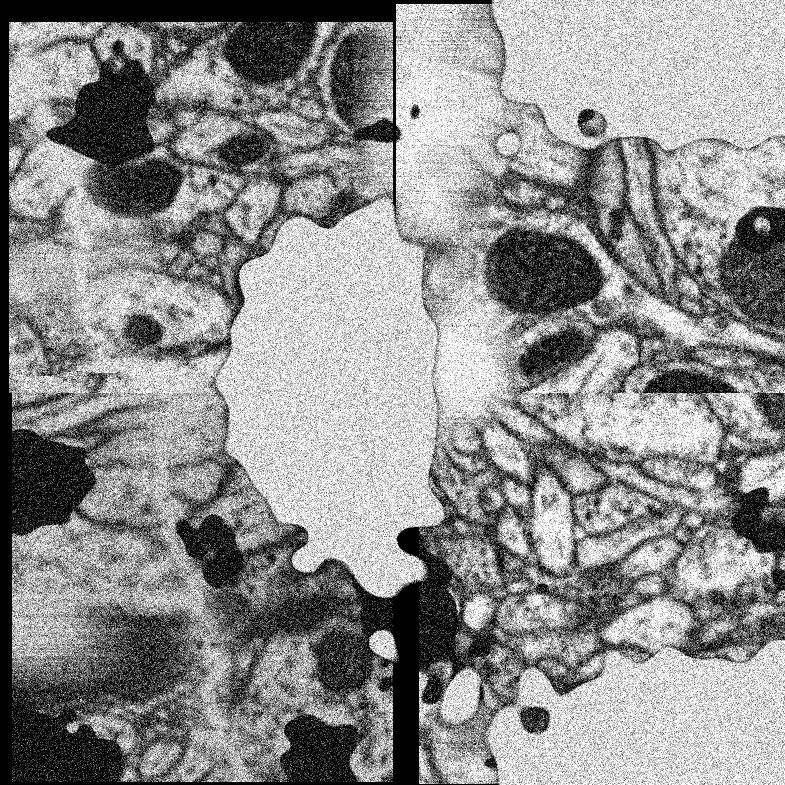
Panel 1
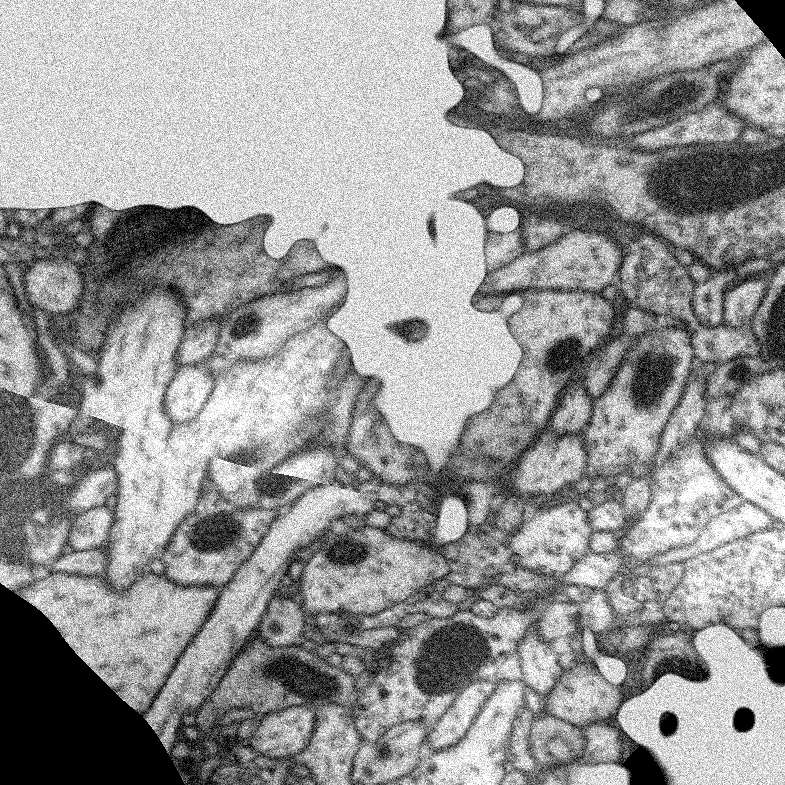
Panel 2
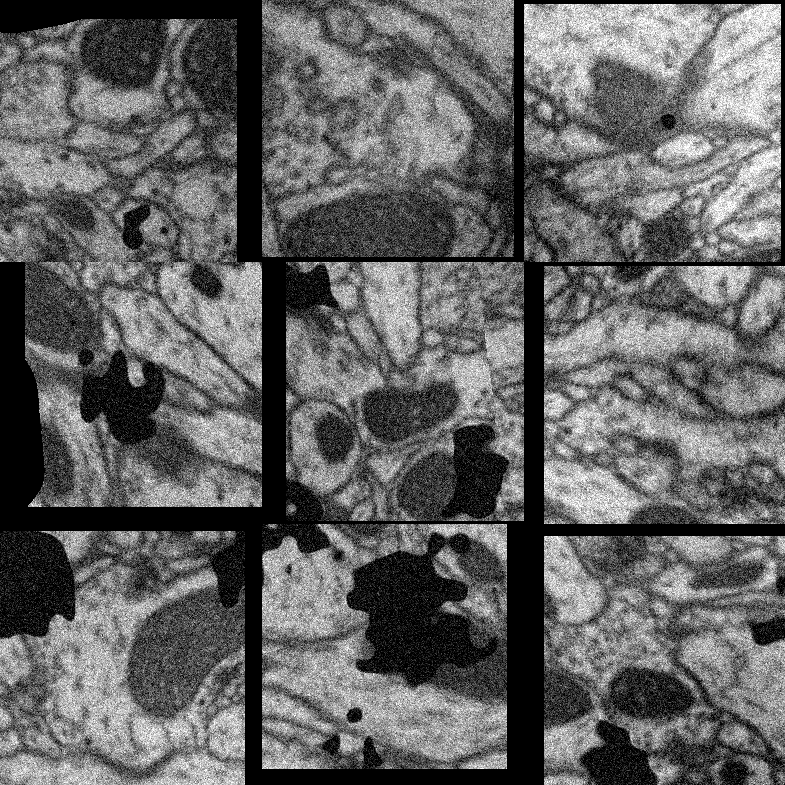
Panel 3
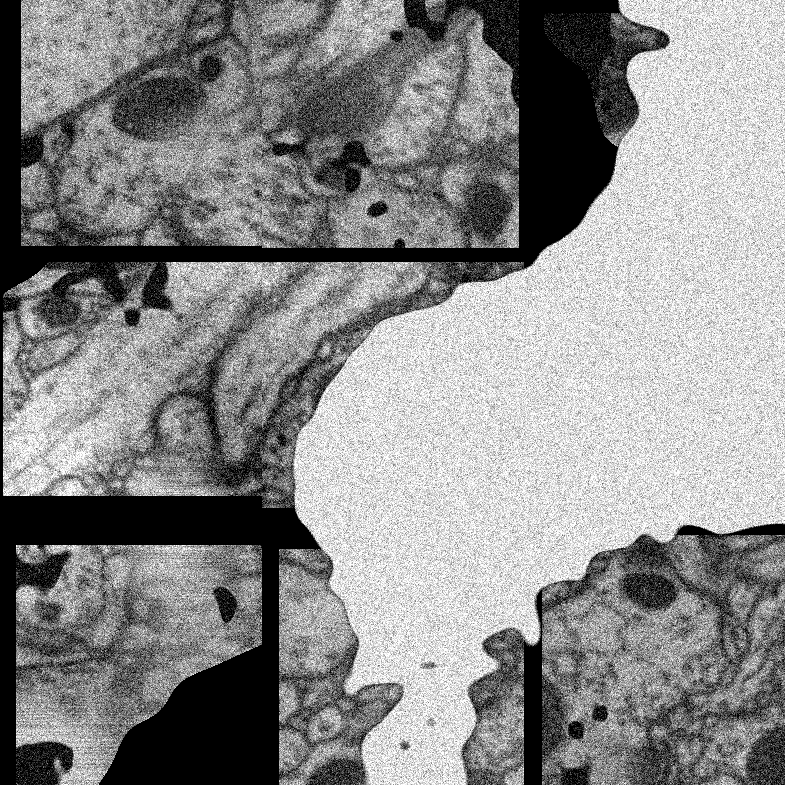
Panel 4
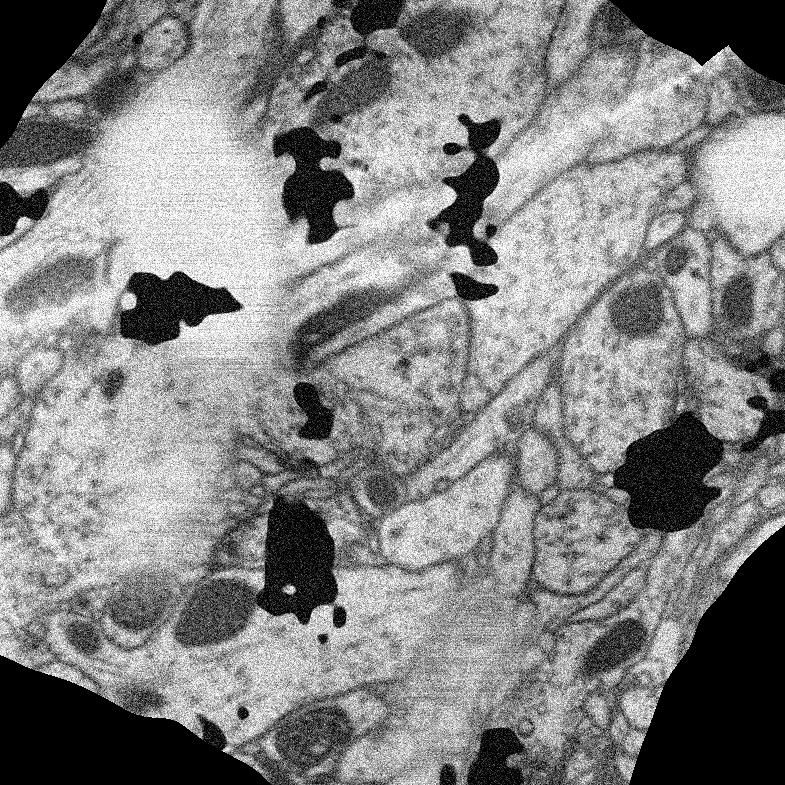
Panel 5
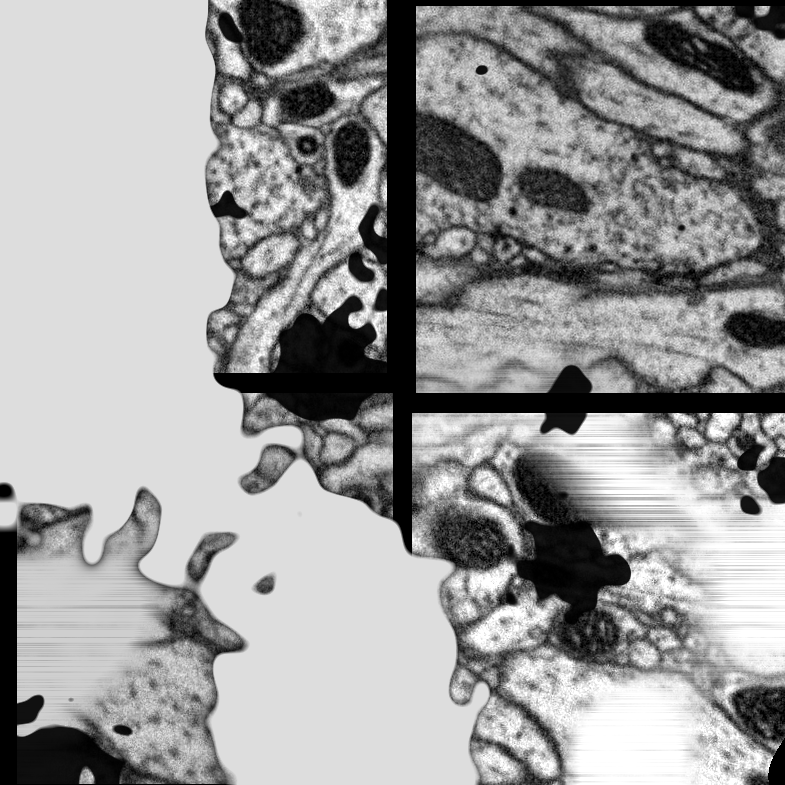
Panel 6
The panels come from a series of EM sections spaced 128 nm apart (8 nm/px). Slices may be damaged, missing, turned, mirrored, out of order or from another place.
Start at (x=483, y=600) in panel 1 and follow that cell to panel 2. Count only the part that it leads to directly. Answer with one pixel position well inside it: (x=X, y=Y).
(x=708, y=298)

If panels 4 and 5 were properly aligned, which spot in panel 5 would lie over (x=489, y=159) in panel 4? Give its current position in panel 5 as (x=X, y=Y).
(x=492, y=434)

